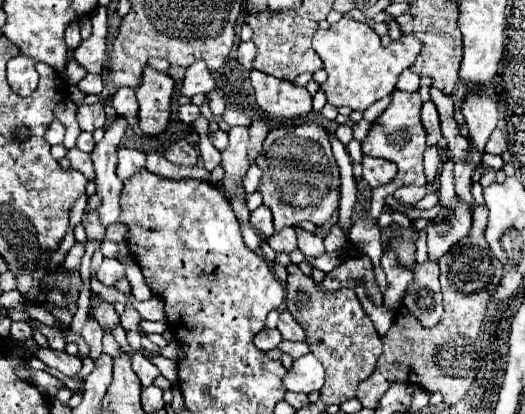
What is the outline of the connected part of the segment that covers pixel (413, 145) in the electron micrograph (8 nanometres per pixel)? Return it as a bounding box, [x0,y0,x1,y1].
[362,90,427,220]

